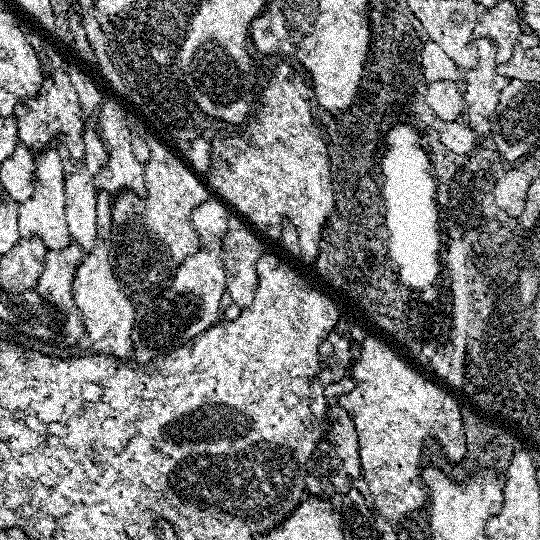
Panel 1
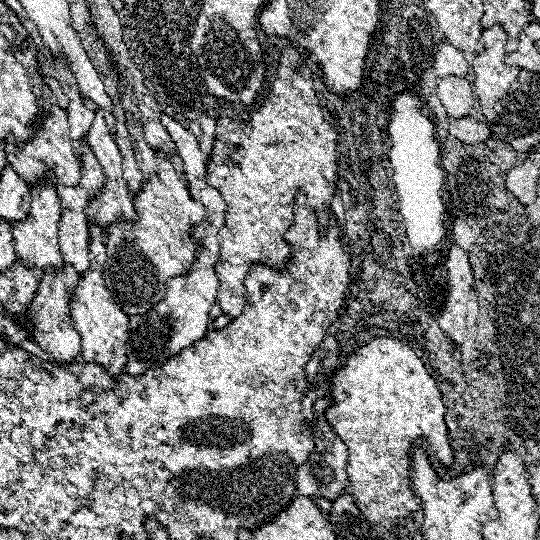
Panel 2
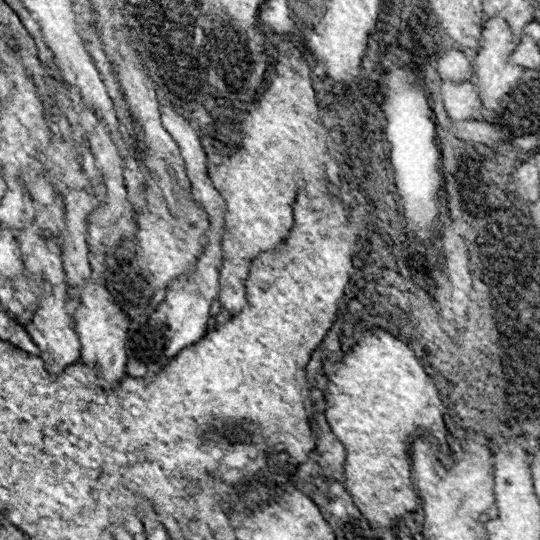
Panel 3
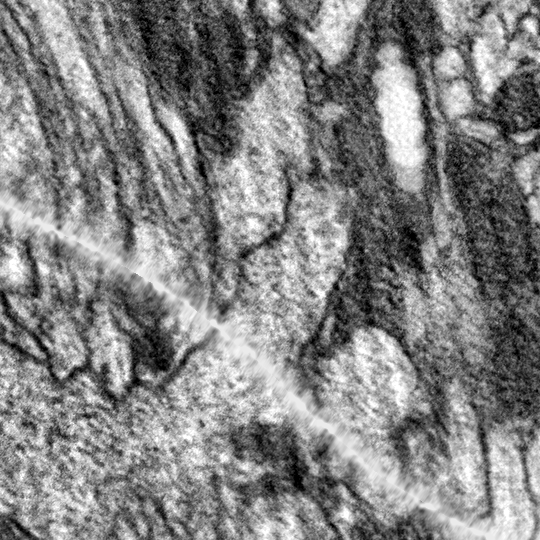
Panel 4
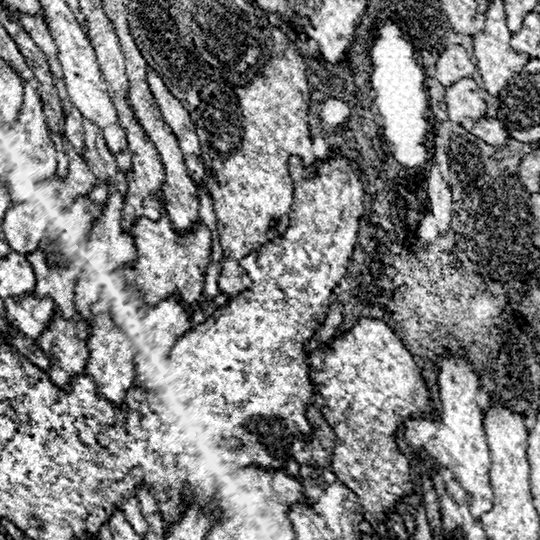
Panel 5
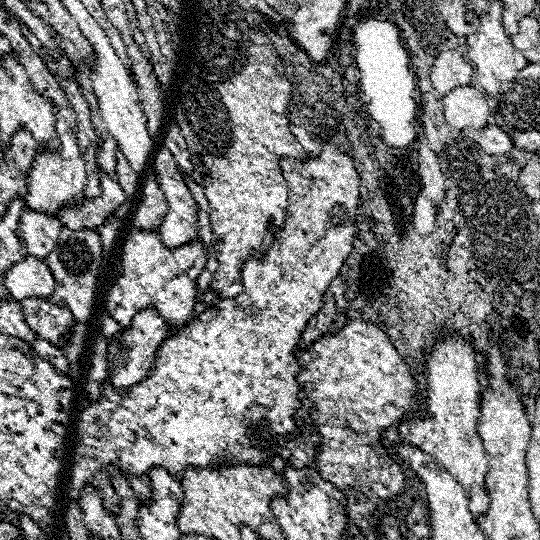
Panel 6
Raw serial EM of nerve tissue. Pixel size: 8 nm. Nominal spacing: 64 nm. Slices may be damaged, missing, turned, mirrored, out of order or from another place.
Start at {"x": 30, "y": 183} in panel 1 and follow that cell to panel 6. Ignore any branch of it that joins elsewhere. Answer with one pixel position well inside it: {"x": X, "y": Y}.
{"x": 39, "y": 231}

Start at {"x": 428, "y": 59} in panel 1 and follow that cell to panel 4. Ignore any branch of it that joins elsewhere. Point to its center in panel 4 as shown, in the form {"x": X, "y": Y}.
{"x": 450, "y": 63}

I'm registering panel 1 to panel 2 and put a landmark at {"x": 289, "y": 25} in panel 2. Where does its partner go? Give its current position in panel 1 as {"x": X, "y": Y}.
{"x": 282, "y": 34}

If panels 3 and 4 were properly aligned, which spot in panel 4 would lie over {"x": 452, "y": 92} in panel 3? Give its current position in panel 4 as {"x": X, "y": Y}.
{"x": 445, "y": 87}

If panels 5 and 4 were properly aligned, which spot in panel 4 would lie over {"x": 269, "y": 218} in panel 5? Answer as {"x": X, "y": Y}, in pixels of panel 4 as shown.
{"x": 266, "y": 219}

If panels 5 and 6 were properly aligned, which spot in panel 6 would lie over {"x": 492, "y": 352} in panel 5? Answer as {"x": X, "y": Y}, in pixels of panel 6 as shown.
{"x": 489, "y": 357}

